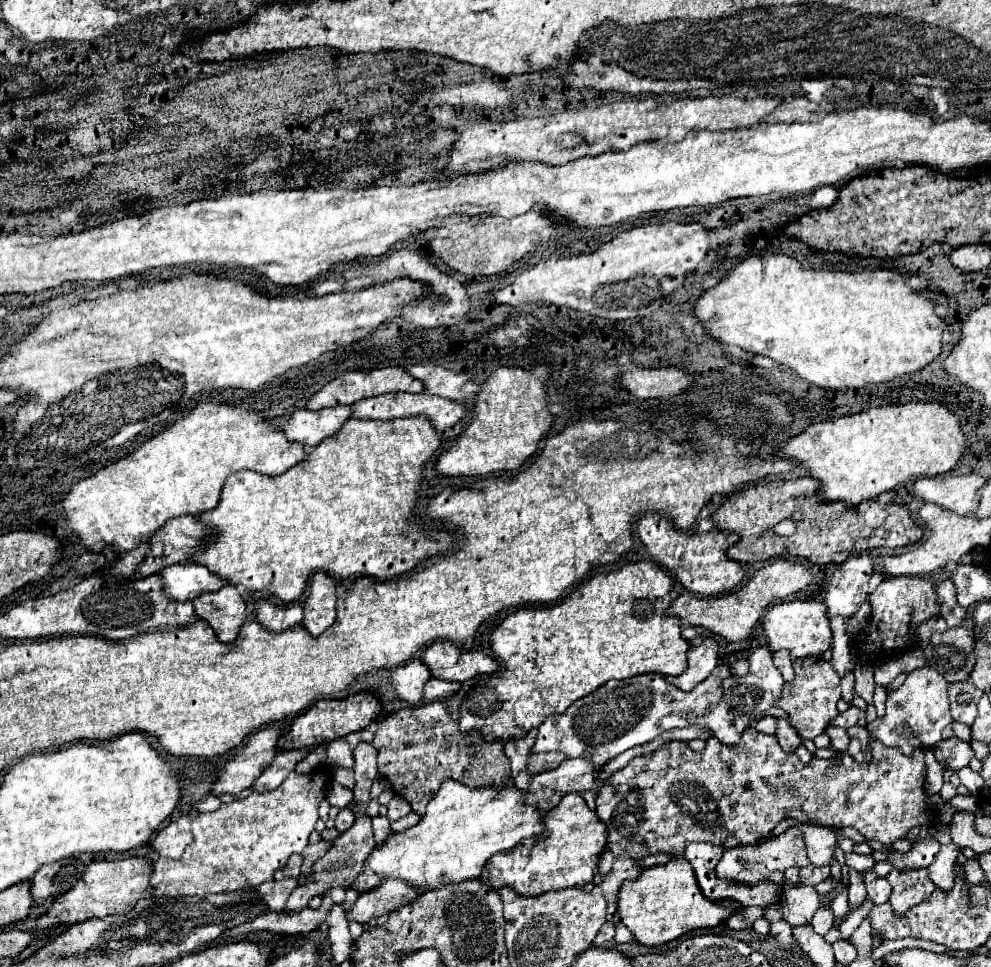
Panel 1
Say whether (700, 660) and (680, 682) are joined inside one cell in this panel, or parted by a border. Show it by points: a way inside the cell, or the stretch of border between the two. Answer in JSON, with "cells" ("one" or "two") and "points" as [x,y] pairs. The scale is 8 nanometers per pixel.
{"cells":"one","points":[[696,675]]}

